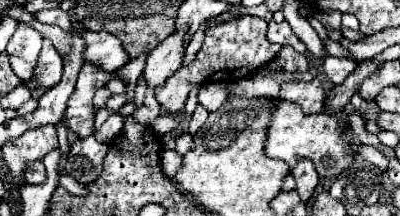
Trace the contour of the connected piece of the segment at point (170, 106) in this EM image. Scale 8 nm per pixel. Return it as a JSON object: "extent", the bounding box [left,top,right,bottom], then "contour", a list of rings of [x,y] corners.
{"extent":[156,16,282,114],"contour":[[[240,16],[232,18],[228,22],[220,22],[206,30],[206,40],[196,56],[196,60],[184,68],[180,68],[174,76],[170,76],[164,84],[162,90],[156,92],[156,100],[160,102],[162,110],[168,114],[180,114],[184,110],[184,102],[188,98],[188,92],[192,84],[206,84],[206,82],[216,82],[216,80],[236,80],[252,74],[258,70],[262,64],[270,62],[276,58],[278,50],[282,48],[280,44],[272,44],[266,38],[266,28],[268,22],[258,16]]]}

